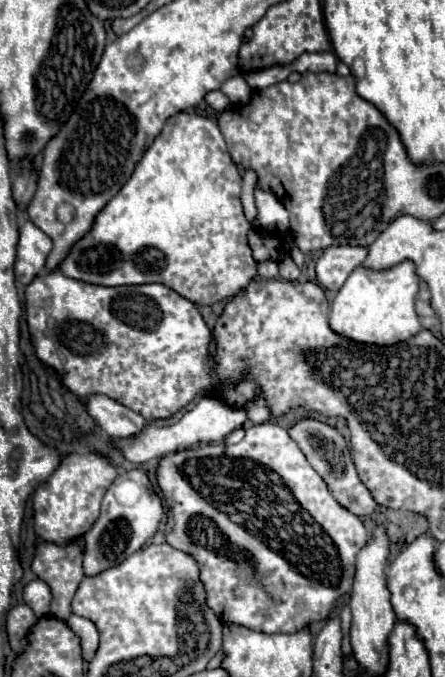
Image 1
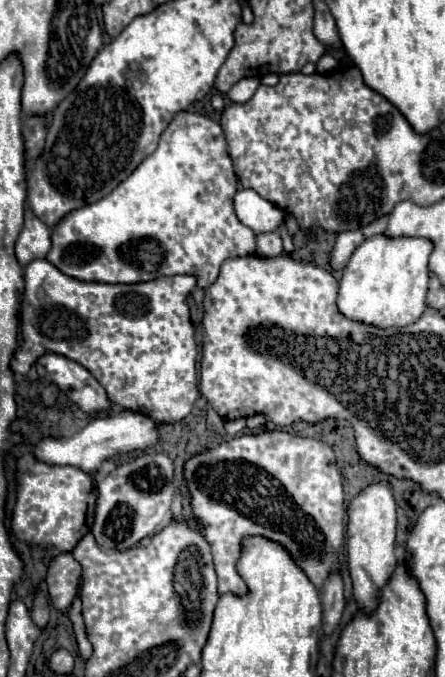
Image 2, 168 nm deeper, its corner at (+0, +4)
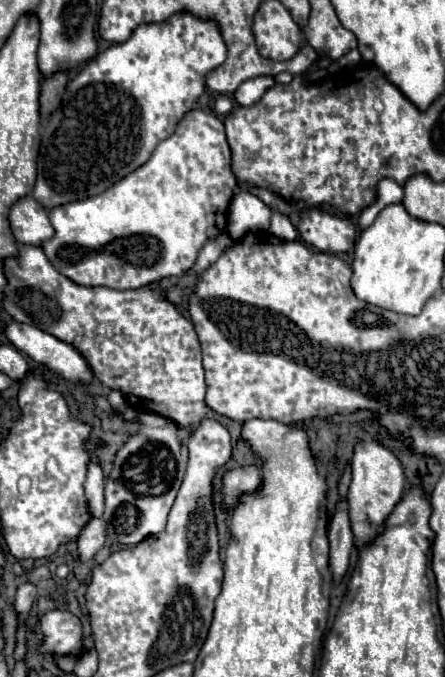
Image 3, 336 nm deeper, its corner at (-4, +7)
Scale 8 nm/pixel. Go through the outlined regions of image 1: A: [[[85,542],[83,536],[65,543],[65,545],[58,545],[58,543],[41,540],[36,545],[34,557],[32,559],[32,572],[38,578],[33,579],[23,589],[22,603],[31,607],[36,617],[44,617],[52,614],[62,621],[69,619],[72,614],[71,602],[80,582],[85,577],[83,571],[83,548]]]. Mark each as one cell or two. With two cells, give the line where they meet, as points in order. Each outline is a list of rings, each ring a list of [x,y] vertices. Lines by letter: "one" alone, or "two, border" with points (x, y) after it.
A: two, border (38, 578), (41, 578), (51, 590), (51, 613)

